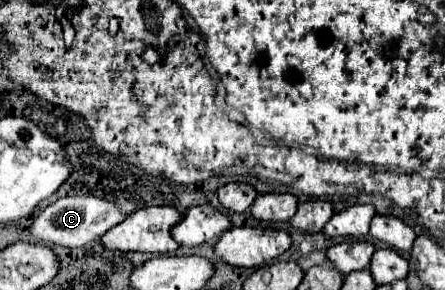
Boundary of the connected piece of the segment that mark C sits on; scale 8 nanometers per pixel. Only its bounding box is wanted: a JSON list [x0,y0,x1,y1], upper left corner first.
[31,195,125,247]

